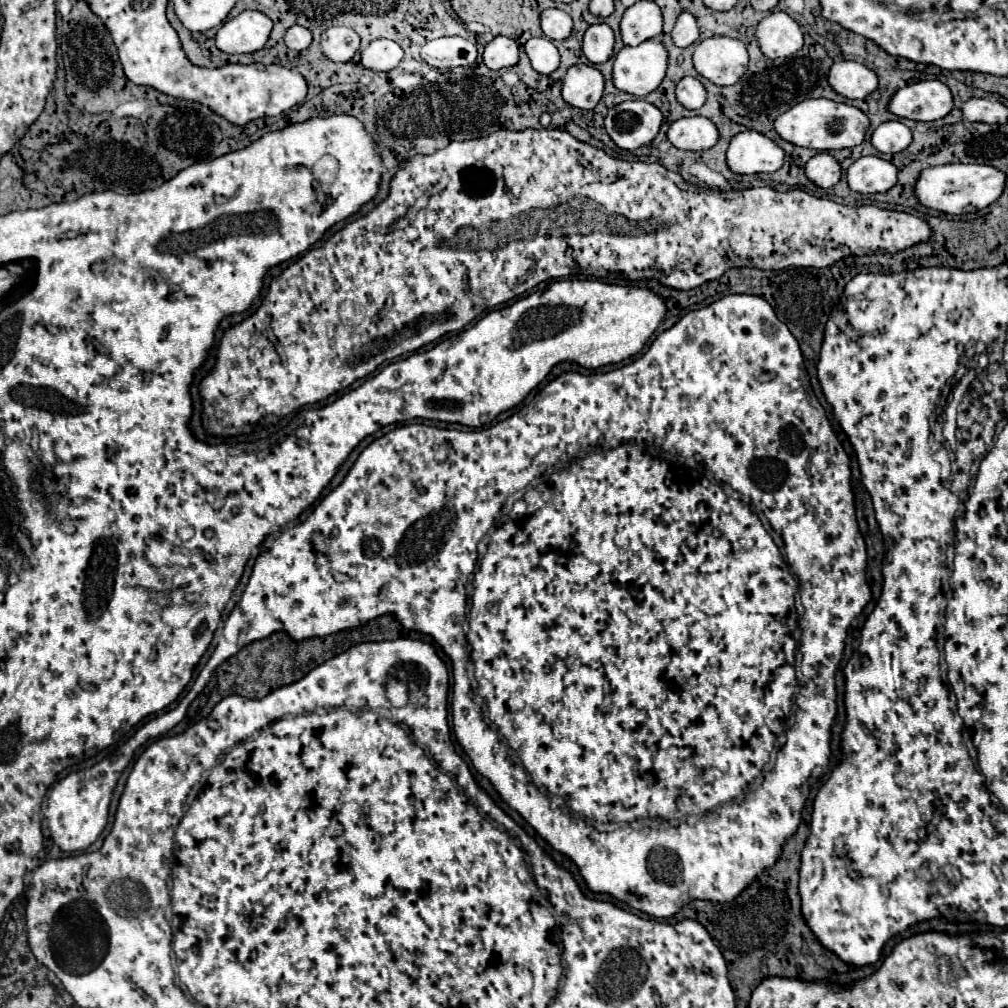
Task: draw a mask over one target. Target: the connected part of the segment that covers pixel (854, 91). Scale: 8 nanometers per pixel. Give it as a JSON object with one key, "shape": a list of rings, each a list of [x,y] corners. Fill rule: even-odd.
{"shape":[[[835,61],[829,71],[831,87],[847,99],[863,99],[877,89],[877,73],[859,61]]]}

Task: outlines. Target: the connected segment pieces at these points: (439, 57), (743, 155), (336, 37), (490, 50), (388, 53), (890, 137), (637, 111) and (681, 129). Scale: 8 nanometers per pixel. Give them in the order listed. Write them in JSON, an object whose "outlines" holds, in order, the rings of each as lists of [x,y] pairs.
{"outlines":[[[[441,37],[423,45],[421,57],[431,67],[451,69],[459,65],[473,65],[477,59],[477,47],[463,37]]],[[[759,131],[735,135],[727,149],[727,163],[733,173],[773,173],[785,161],[785,151]]],[[[329,27],[321,35],[321,51],[335,63],[347,63],[359,49],[359,35],[349,27]]],[[[495,37],[487,43],[483,51],[483,63],[489,69],[503,69],[511,67],[519,61],[519,45],[509,37]]],[[[377,39],[361,51],[361,63],[371,71],[391,71],[403,59],[403,49],[391,39]]],[[[901,121],[881,123],[873,131],[873,137],[871,137],[875,149],[881,153],[899,153],[909,147],[911,139],[913,139],[911,129],[907,125],[903,125]]],[[[631,99],[609,109],[605,129],[617,147],[635,151],[649,145],[663,123],[663,113],[645,99]]],[[[685,117],[675,121],[667,131],[669,141],[679,149],[703,151],[719,141],[719,131],[711,119]]]]}

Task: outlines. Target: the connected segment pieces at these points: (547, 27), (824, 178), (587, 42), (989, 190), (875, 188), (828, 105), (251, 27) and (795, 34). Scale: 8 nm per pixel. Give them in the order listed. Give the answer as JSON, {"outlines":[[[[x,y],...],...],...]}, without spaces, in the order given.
{"outlines":[[[[545,9],[541,13],[541,29],[549,39],[567,39],[573,31],[573,19],[561,9]]],[[[817,153],[807,163],[807,177],[819,187],[833,187],[841,179],[841,165],[829,153]]],[[[607,23],[591,25],[585,31],[583,53],[591,63],[595,63],[595,65],[605,63],[613,55],[613,45],[615,45],[615,37]]],[[[939,165],[929,167],[921,173],[915,185],[915,195],[919,203],[925,207],[949,213],[949,215],[961,215],[961,213],[975,213],[979,209],[985,209],[987,205],[995,203],[1005,189],[1005,171],[995,169],[991,165]]],[[[861,157],[847,169],[847,183],[857,193],[885,193],[897,183],[897,167],[881,157]]],[[[805,99],[783,115],[779,115],[775,121],[775,129],[785,141],[791,141],[799,147],[809,147],[815,151],[833,151],[863,143],[865,133],[869,129],[869,119],[861,109],[849,103],[837,103],[831,99]]],[[[243,11],[217,31],[217,47],[225,53],[255,53],[263,49],[273,29],[271,17],[261,11]]],[[[773,11],[757,25],[755,33],[761,51],[769,59],[789,57],[803,47],[803,31],[799,23],[785,11]]]]}

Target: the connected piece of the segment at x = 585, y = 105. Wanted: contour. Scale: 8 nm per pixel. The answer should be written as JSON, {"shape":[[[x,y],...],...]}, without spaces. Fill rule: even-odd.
{"shape":[[[577,63],[573,65],[563,81],[563,99],[579,109],[593,109],[603,95],[605,81],[597,67]]]}

